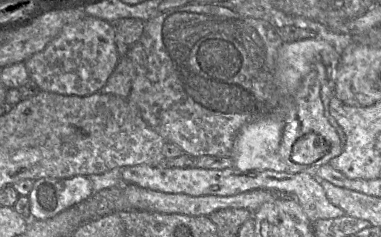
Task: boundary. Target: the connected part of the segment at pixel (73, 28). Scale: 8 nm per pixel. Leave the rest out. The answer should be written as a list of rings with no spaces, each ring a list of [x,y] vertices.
[[[86,16],[65,25],[42,51],[32,55],[24,63],[30,79],[35,81],[41,91],[89,96],[103,90],[119,61],[114,24]]]

